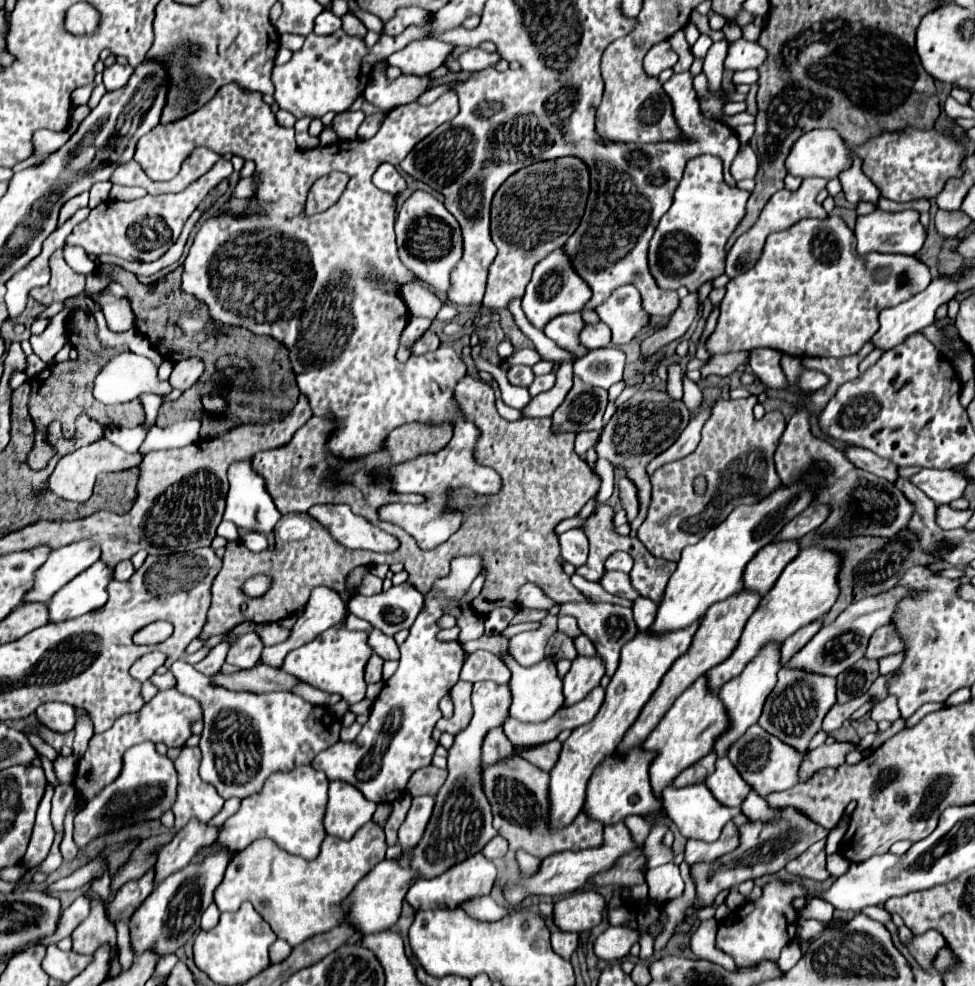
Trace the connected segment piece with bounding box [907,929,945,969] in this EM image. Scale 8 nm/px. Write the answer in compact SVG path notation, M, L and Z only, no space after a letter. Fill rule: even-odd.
M931 929L931 931L927 931L925 935L915 937L913 943L907 945L907 947L909 947L911 955L919 961L919 965L921 965L923 969L929 969L935 953L937 953L943 945L945 945L943 935L941 935L939 931L935 931L935 929Z

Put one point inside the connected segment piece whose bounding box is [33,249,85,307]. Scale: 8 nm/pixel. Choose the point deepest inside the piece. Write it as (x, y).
(64, 283)

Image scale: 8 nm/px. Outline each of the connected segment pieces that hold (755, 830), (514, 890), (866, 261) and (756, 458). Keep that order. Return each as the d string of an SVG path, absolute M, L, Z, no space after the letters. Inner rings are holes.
M785 809L781 817L761 823L751 821L749 825L741 827L741 847L733 851L733 855L723 855L717 859L717 863L695 863L693 875L697 879L697 899L695 905L711 905L715 895L723 889L737 887L739 883L747 879L757 879L763 875L771 875L781 871L791 859L799 857L807 847L811 847L815 841L825 839L829 835L829 829L823 829L821 825L809 821L795 809Z
M615 823L613 827L605 827L603 833L603 843L599 847L591 847L591 849L581 849L581 851L561 851L561 853L553 853L549 857L543 859L543 867L539 867L539 875L537 877L529 877L523 879L519 885L507 883L505 887L505 897L507 901L511 901L513 905L521 903L523 897L535 893L535 895L549 895L549 897L559 897L559 895L567 895L573 891L583 889L585 885L589 885L589 879L605 873L609 869L613 869L615 861L619 861L623 855L631 853L631 851L645 851L645 845L635 843L631 831L625 827L625 823Z
M829 215L825 219L801 219L793 227L769 235L757 263L749 271L745 271L743 275L731 279L727 283L727 293L721 301L719 323L713 331L713 335L707 339L707 351L709 351L709 355L719 355L719 353L729 353L729 351L771 347L771 349L777 349L777 351L793 355L793 357L847 357L847 355L857 353L873 337L873 333L877 331L877 315L883 307L893 307L893 305L899 305L901 301L911 299L913 295L921 293L929 283L931 283L931 273L929 273L927 265L923 265L915 255L885 255L885 253L857 255L857 251L853 251L853 231L847 227L847 223L841 217Z
M743 399L715 401L709 419L703 425L697 449L651 475L653 499L649 515L637 531L641 543L653 555L677 561L683 547L701 541L713 527L725 521L735 507L759 503L773 491L781 489L783 481L775 471L773 455L783 431L785 419L777 409L769 415L765 413L763 419L755 419L751 403L743 403ZM697 475L705 475L709 481L705 495L693 491L693 479Z

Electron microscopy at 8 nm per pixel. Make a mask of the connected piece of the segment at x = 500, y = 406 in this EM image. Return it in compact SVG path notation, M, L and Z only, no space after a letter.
M496 399L495 405L497 407L497 411L499 411L499 415L503 415L503 417L505 417L505 419L509 419L509 421L517 421L517 419L521 419L521 417L523 417L521 409L511 409L511 407L507 407L501 399Z

